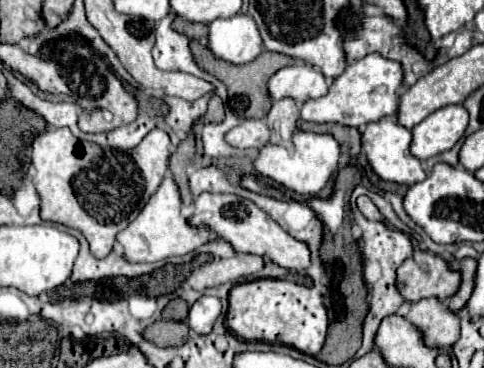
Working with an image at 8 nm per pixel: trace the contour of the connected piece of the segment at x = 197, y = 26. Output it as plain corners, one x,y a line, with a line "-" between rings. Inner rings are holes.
179,17
173,19
171,27
173,27
177,33
183,33
183,35
187,35
189,39
197,39
197,41
207,35
207,25
203,25
203,23
189,23
189,21
183,21
183,19
179,19

